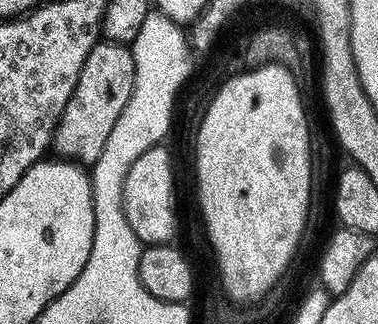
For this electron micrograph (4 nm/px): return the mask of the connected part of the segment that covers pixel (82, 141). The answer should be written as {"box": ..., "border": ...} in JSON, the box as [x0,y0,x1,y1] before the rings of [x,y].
{"box":[52,41,135,165],"border":[[[100,41],[94,46],[84,61],[84,69],[80,69],[76,89],[72,89],[72,97],[68,97],[68,105],[64,105],[64,113],[54,131],[52,147],[62,154],[59,156],[63,160],[79,165],[93,165],[98,160],[116,120],[124,113],[124,105],[128,105],[128,97],[132,97],[135,77],[134,53],[127,44]]]}

